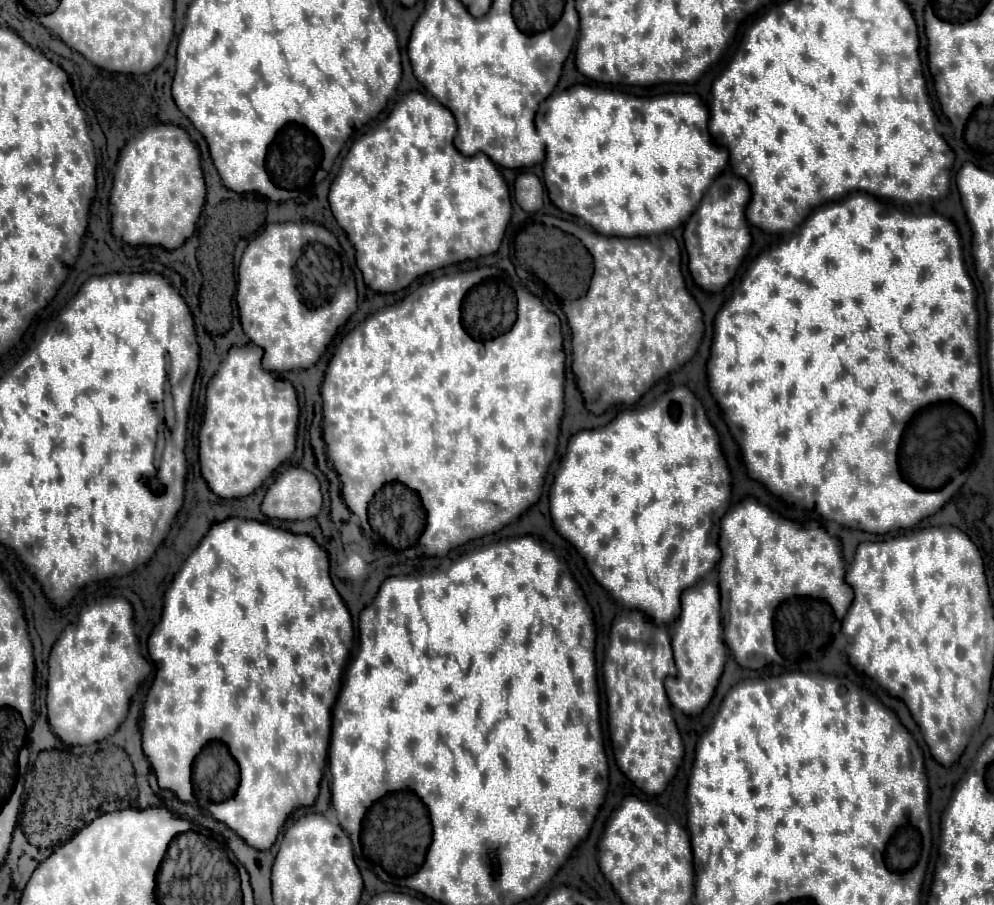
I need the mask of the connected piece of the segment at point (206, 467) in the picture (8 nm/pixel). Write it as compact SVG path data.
M248 343L244 347L232 347L222 361L220 369L206 387L206 409L200 427L200 471L210 491L222 499L242 499L256 491L280 463L284 463L296 447L296 423L298 423L298 399L288 381L274 377L260 365L262 349Z

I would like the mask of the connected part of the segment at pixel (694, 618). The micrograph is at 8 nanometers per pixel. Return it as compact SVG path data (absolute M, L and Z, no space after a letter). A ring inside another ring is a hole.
M702 581L700 585L686 589L680 597L680 607L682 611L672 635L676 675L666 677L664 687L672 707L680 709L684 715L698 715L710 703L726 659L726 647L720 627L720 595L716 583Z

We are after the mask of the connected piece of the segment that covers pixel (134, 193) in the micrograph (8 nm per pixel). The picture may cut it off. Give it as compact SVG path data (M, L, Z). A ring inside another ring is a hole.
M156 125L134 138L120 151L118 171L110 191L112 235L126 245L158 245L174 251L194 233L204 207L206 185L200 167L200 153L184 129Z

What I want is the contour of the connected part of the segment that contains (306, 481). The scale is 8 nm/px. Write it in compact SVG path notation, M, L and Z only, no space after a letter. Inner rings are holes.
M302 467L286 469L266 491L262 513L270 519L304 521L316 517L322 493L316 477Z

